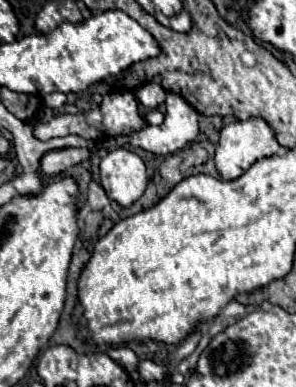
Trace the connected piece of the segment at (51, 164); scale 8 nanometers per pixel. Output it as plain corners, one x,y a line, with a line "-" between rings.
65,148
65,150
53,150
47,152
41,162
39,162
39,174
55,174
55,172
65,172
73,164
79,164
81,160
89,158
91,152
85,148

